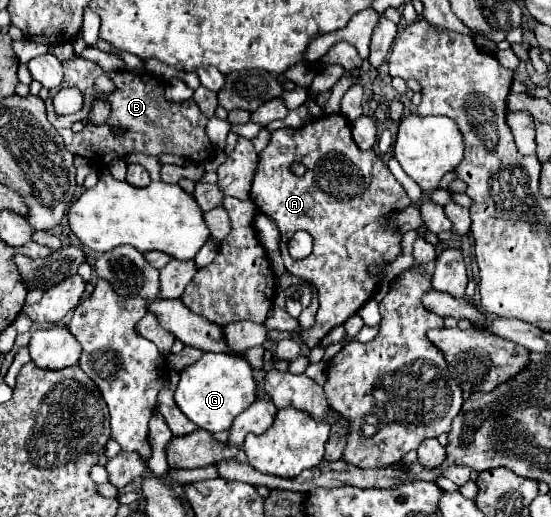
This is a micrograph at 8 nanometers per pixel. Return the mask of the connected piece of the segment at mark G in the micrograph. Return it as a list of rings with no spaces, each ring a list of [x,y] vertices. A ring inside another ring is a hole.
[[[204,354],[198,362],[186,366],[180,372],[178,388],[174,390],[174,400],[188,420],[198,428],[208,432],[228,430],[232,420],[246,410],[256,398],[256,382],[252,376],[252,366],[244,356],[234,354]]]

